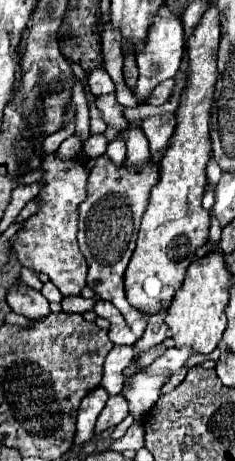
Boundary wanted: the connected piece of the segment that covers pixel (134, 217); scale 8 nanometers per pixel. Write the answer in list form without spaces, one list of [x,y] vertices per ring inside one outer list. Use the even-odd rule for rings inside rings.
[[[100,156],[96,158],[96,166],[92,168],[92,174],[88,178],[88,194],[80,204],[78,218],[78,246],[88,264],[86,286],[92,288],[98,298],[110,300],[122,312],[136,336],[146,330],[148,316],[128,304],[124,292],[124,270],[136,246],[136,234],[148,206],[150,190],[158,180],[158,160],[148,160],[144,166],[134,170],[128,166],[116,166],[108,156]]]

